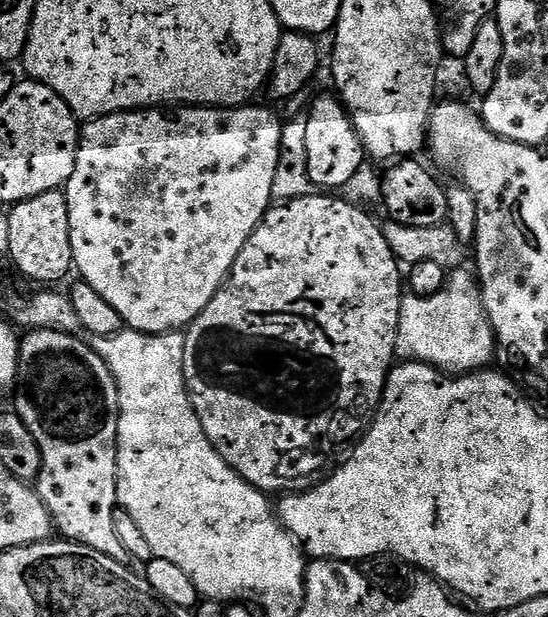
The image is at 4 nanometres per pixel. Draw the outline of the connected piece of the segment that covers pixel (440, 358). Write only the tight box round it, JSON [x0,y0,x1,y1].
[395,268,497,376]

